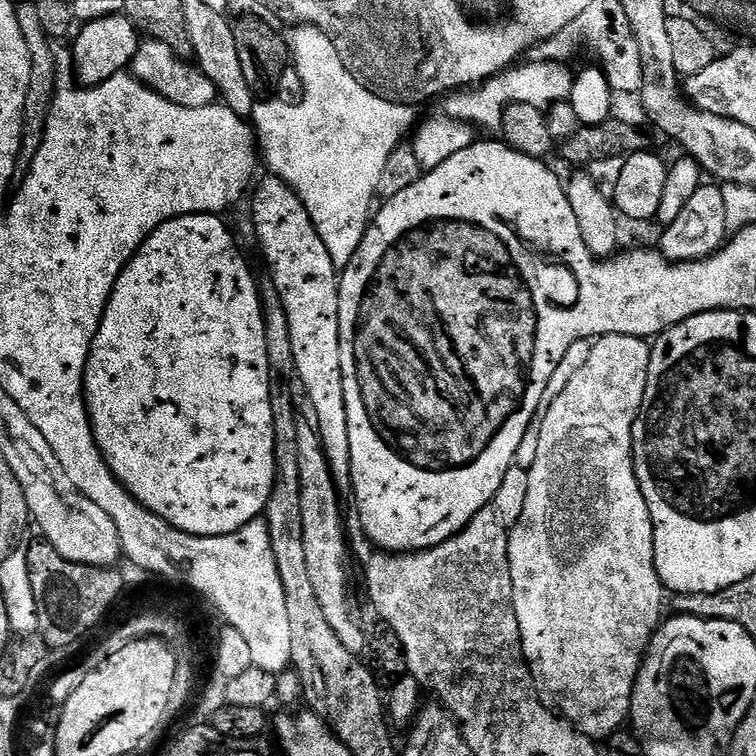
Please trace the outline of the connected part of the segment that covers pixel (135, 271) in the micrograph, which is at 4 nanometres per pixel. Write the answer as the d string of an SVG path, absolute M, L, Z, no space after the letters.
M216 214L176 216L162 226L158 226L158 230L154 230L145 238L144 245L129 258L127 266L124 267L122 274L116 280L116 285L108 299L108 305L104 311L100 328L96 331L94 342L87 349L84 366L84 403L88 406L88 421L92 423L92 433L96 439L96 444L100 447L100 453L104 455L104 461L108 464L108 469L116 475L120 485L141 506L150 509L155 516L160 516L170 526L195 536L225 536L242 526L246 526L251 520L257 519L263 513L266 502L270 498L270 490L274 486L274 474L276 473L276 463L274 462L274 417L270 414L270 370L266 363L266 330L264 329L264 311L260 308L258 280L255 275L252 277L252 272L248 269L248 264L244 261L244 256L240 253L240 248L236 245L236 240L232 237L231 230L220 219L221 217Z

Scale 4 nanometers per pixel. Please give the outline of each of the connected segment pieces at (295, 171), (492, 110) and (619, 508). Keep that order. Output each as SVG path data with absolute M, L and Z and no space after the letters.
M297 24L287 29L286 43L304 83L304 101L300 104L283 104L280 100L268 98L265 104L253 103L250 123L255 129L263 167L265 164L271 175L295 189L299 189L304 176L308 176L308 192L301 191L300 200L314 222L314 230L318 230L318 238L322 238L326 246L326 254L330 254L330 262L334 262L337 270L342 270L350 266L354 254L358 254L358 246L362 246L362 238L374 215L372 199L384 180L384 171L387 170L400 139L409 135L404 116L414 112L414 108L410 104L390 102L358 82L358 78L346 70L342 58L338 58L338 50L334 50L334 42L330 42L322 30Z
M554 61L517 63L515 66L505 68L499 75L485 80L479 86L451 93L443 101L443 103L445 102L444 108L442 108L443 115L471 124L477 129L499 129L504 111L512 104L538 106L542 110L546 110L553 104L569 101L572 97L575 80L573 69L570 70L570 68L565 63Z
M601 336L593 343L592 348L590 359L583 365L582 370L570 379L566 390L555 399L543 419L538 454L532 468L528 470L530 488L526 495L525 510L522 512L522 518L518 518L518 522L511 525L508 534L508 557L514 586L514 614L518 614L522 650L525 660L528 661L528 668L532 671L533 681L538 682L543 691L544 688L548 691L547 699L551 707L577 730L593 738L607 738L613 732L621 731L629 719L632 711L632 691L644 664L644 655L647 654L656 629L660 627L666 612L666 589L656 569L652 515L644 497L642 481L636 475L632 450L636 419L640 417L640 407L644 404L652 350L649 341L639 336Z

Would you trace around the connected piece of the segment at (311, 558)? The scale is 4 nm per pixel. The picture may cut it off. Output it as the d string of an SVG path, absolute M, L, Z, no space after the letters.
M300 418L297 419L297 426L298 479L302 481L302 546L306 550L306 571L330 627L342 644L358 656L367 649L367 631L360 626L350 602L348 550L344 546L344 520L340 517L341 493L332 481L332 471L313 421Z

